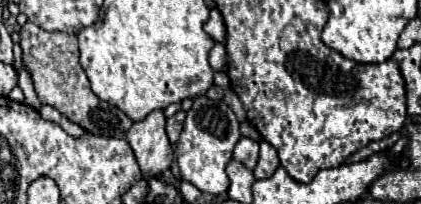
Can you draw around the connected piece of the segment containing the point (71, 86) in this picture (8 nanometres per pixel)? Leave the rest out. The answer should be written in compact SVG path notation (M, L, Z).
M25 23L19 31L21 35L21 49L23 49L23 63L31 73L31 81L35 85L37 97L41 105L55 107L63 117L71 123L81 125L91 135L101 137L119 137L123 139L133 121L119 111L117 107L101 101L89 85L87 75L79 65L79 51L77 51L77 36L70 33L53 31L49 33L35 23Z

